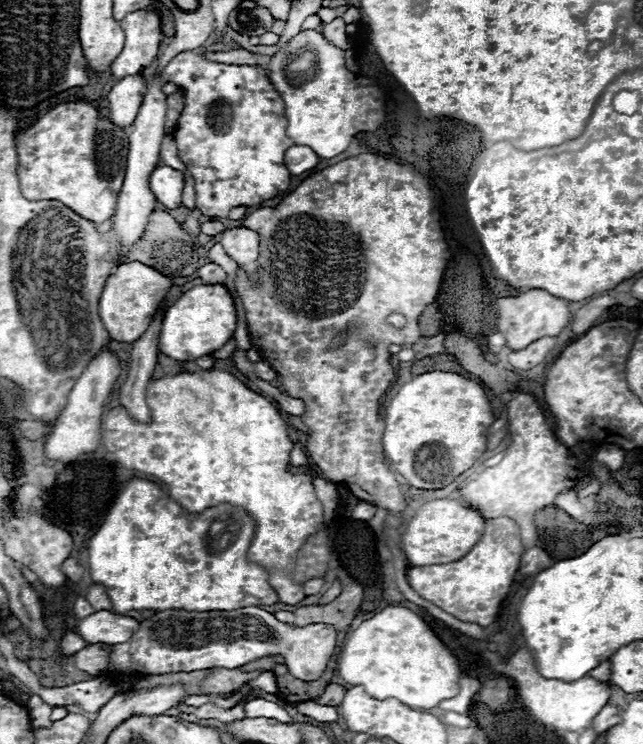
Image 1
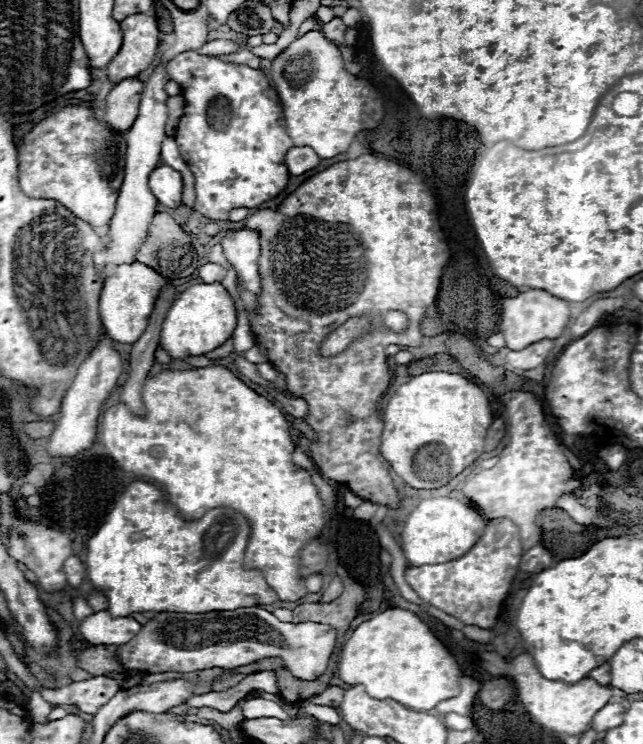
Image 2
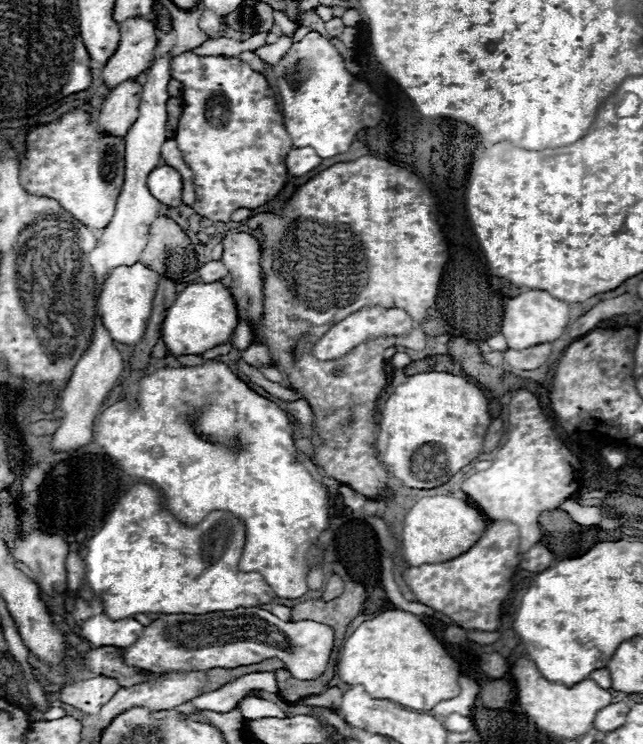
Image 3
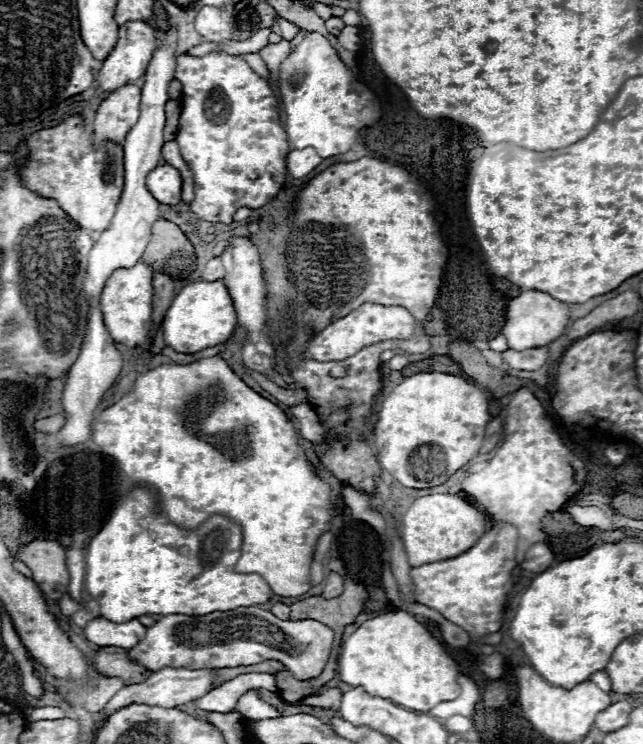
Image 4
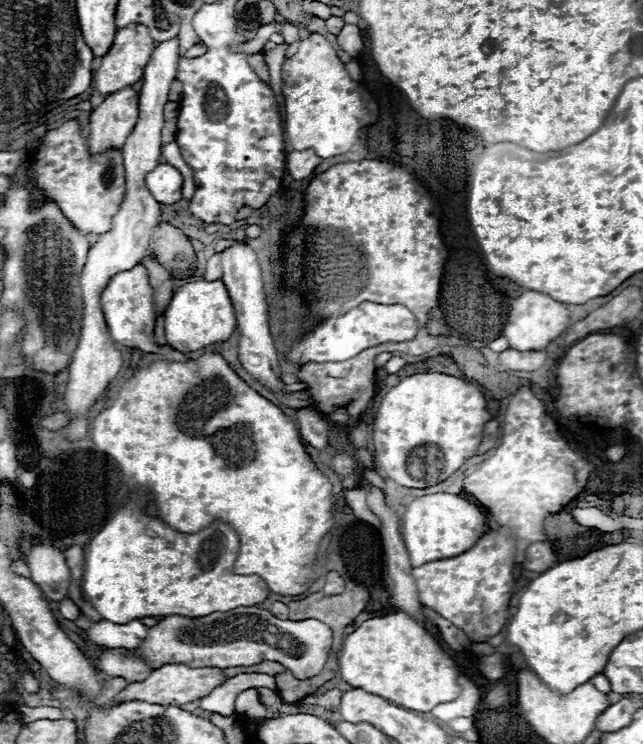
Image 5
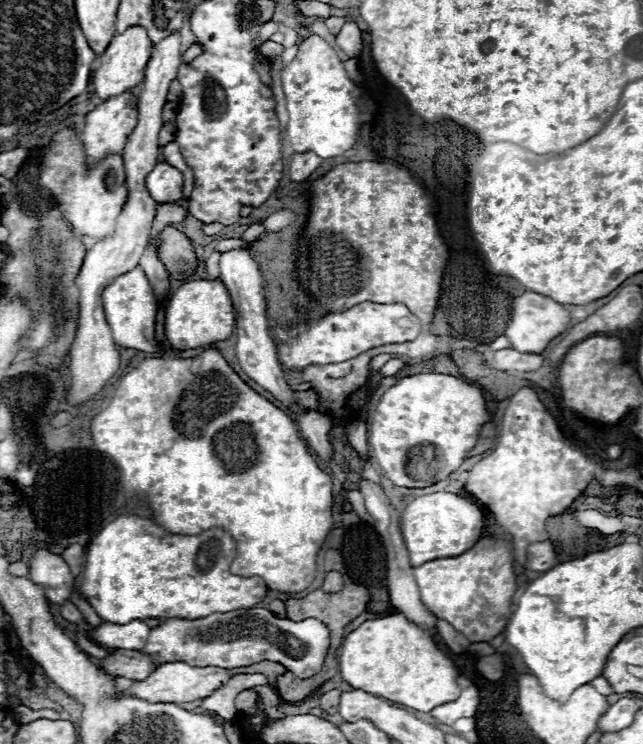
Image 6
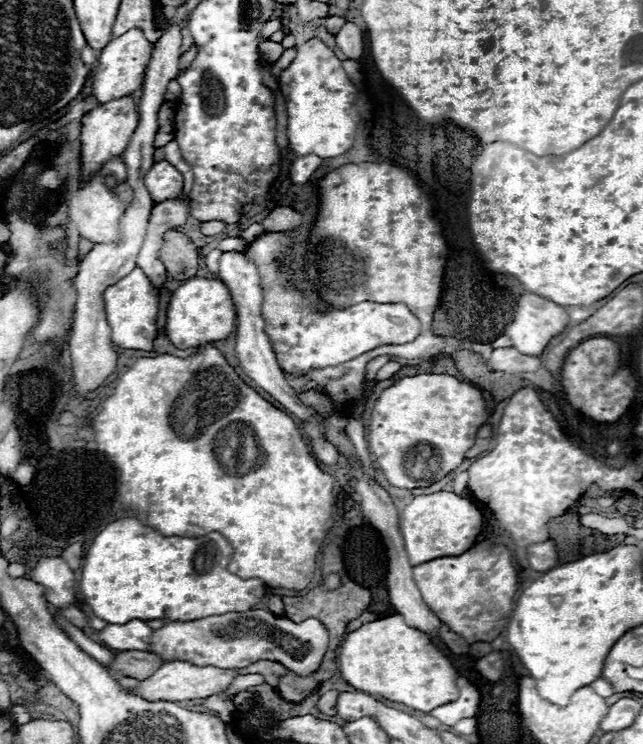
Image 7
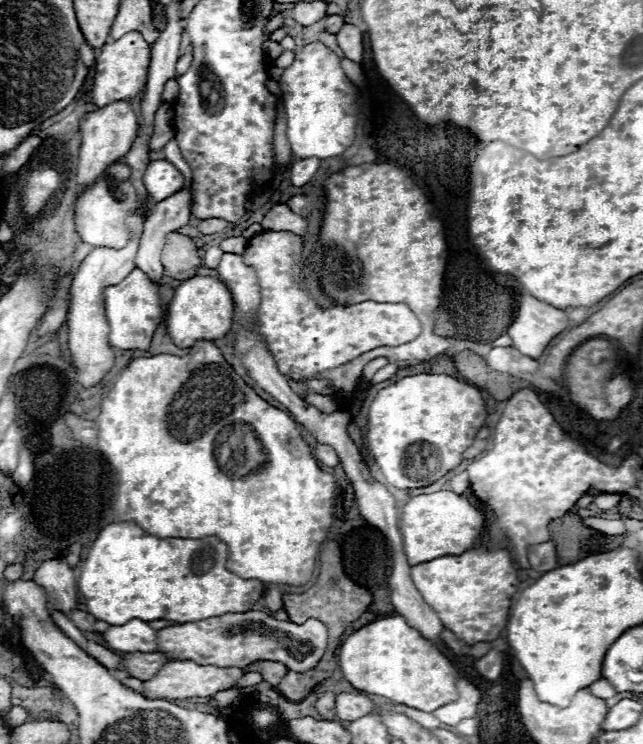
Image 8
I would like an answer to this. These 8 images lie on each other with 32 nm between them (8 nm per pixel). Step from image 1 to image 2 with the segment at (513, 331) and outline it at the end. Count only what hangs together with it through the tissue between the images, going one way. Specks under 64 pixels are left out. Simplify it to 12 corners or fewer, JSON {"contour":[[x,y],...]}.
{"contour":[[544,290],[502,300],[510,350],[556,340],[568,302]]}

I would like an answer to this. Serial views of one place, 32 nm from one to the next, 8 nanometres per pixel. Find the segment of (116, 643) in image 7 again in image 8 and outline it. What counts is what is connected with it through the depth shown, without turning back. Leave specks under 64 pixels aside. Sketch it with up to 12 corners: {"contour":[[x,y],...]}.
{"contour":[[138,618],[102,638],[116,652],[158,652],[156,630]]}

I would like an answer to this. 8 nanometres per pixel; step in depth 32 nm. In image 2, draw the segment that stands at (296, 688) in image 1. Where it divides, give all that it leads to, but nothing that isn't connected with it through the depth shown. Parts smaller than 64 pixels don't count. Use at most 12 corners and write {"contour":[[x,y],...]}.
{"contour":[[286,668],[274,670],[286,702],[306,700],[328,688],[334,672],[304,682]]}

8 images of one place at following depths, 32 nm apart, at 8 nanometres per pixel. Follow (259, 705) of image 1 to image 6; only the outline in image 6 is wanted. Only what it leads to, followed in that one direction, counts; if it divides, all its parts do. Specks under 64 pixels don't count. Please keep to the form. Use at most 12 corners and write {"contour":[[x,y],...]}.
{"contour":[[254,690],[236,696],[238,712],[260,714]]}

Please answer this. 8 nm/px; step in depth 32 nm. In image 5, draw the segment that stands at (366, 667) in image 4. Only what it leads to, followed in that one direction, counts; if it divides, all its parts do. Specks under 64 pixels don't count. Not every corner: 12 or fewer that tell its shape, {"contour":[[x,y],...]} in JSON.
{"contour":[[402,612],[362,622],[350,686],[430,712],[460,696],[454,660]]}

